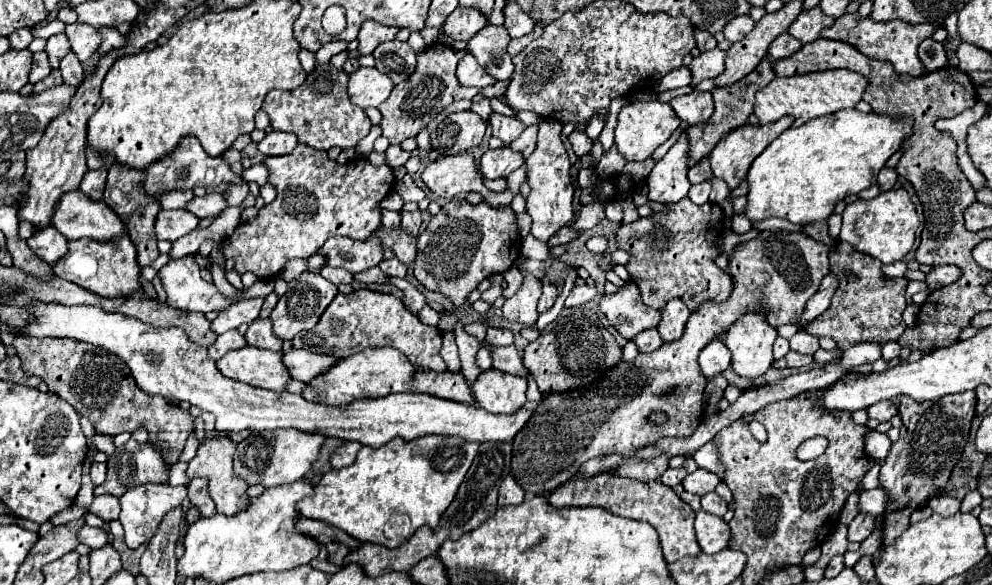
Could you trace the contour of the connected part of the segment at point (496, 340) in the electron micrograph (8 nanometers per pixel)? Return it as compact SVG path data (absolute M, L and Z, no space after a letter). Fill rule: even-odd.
M489 327L485 337L486 341L491 341L491 344L497 346L509 346L514 343L514 336L507 329L495 329Z

